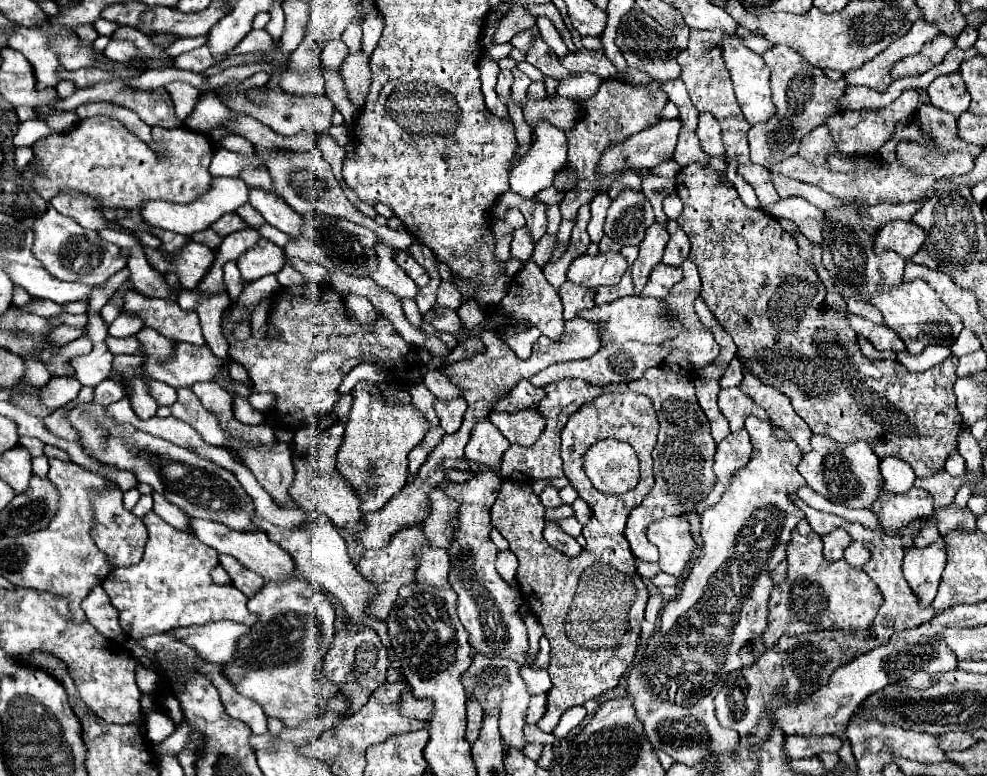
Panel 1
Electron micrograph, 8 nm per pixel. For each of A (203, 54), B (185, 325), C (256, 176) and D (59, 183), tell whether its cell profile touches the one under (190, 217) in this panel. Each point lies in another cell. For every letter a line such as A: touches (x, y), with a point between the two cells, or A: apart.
A: apart
B: apart
C: touches (244, 182)
D: touches (171, 202)

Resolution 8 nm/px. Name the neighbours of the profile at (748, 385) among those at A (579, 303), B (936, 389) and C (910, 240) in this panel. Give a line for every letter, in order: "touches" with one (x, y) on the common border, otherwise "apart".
A: apart
B: touches (785, 396)
C: apart

